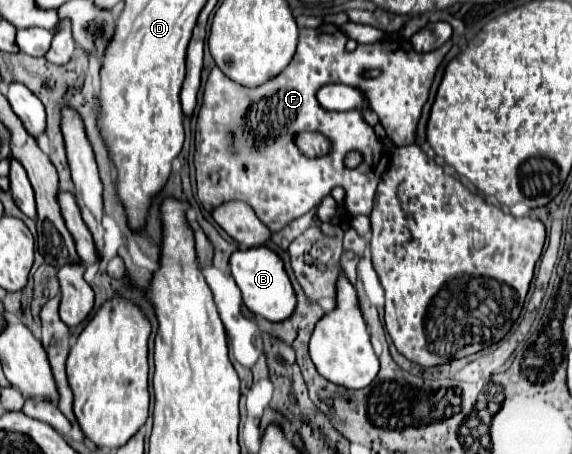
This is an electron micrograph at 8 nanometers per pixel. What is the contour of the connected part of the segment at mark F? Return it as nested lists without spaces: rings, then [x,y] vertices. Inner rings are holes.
[[[323,24],[315,30],[301,28],[299,30],[299,46],[297,46],[297,52],[295,52],[293,60],[289,62],[289,66],[277,78],[265,82],[259,88],[239,86],[233,80],[229,80],[219,68],[211,70],[207,84],[205,84],[203,104],[201,104],[201,110],[197,116],[197,128],[195,128],[197,196],[205,210],[211,212],[213,208],[221,206],[223,202],[241,200],[241,202],[249,204],[253,208],[253,212],[257,214],[257,218],[271,230],[271,234],[275,234],[281,228],[285,228],[291,220],[311,212],[321,202],[321,198],[325,198],[331,192],[331,188],[341,186],[345,190],[345,200],[337,208],[339,218],[343,212],[349,216],[359,216],[359,214],[369,216],[371,214],[375,190],[381,180],[379,178],[381,162],[383,164],[389,162],[389,152],[377,140],[373,128],[365,122],[365,118],[361,116],[359,110],[329,112],[329,110],[321,108],[315,94],[325,84],[353,84],[357,88],[363,88],[363,92],[367,92],[369,106],[377,114],[387,136],[391,140],[395,140],[395,146],[413,144],[415,136],[417,136],[417,122],[421,118],[421,110],[429,98],[429,88],[433,84],[439,64],[443,62],[445,54],[451,48],[451,42],[447,42],[445,46],[441,46],[429,54],[417,54],[413,50],[413,46],[409,44],[409,40],[403,40],[403,42],[401,40],[389,40],[389,42],[381,40],[375,44],[359,44],[353,52],[345,50],[347,40],[349,38],[333,24]],[[369,68],[379,68],[381,76],[377,76],[373,80],[363,78],[361,74]],[[297,130],[313,130],[313,132],[321,132],[323,136],[327,136],[331,142],[329,152],[325,156],[313,158],[313,160],[303,156],[299,152],[299,148],[295,146]],[[351,150],[363,152],[363,164],[353,170],[343,166],[343,158]]]

